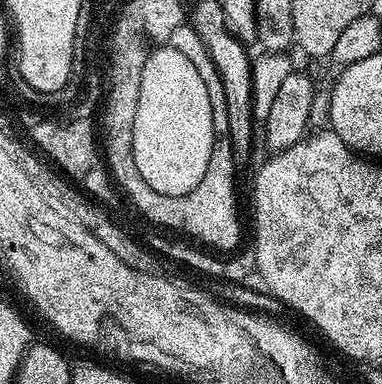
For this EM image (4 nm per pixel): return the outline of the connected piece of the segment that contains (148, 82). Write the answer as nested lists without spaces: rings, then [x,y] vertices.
[[[167,44],[157,46],[149,54],[145,66],[142,68],[142,82],[138,92],[138,112],[134,112],[134,165],[138,167],[138,173],[142,175],[142,180],[146,180],[146,184],[150,184],[150,188],[154,188],[154,192],[158,192],[162,196],[177,198],[183,194],[189,194],[194,188],[198,188],[198,180],[202,180],[202,176],[206,176],[206,168],[212,159],[212,145],[215,139],[210,92],[207,91],[206,84],[202,82],[202,76],[198,76],[198,68],[194,68],[194,64],[190,64],[190,60],[186,60],[186,56],[182,56],[182,52],[175,50],[173,46]]]

